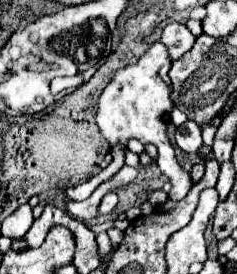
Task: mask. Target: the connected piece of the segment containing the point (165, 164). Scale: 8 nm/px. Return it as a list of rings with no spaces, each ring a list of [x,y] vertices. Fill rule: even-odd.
[[[155,42],[139,60],[137,64],[129,64],[123,70],[119,70],[109,86],[103,90],[97,102],[97,126],[101,134],[113,144],[127,144],[129,138],[137,138],[143,144],[155,144],[159,150],[159,168],[161,172],[169,178],[171,182],[171,192],[169,200],[183,200],[187,192],[191,190],[191,178],[189,172],[185,172],[173,154],[173,146],[167,138],[165,130],[165,120],[163,114],[167,114],[173,106],[169,94],[171,94],[171,82],[169,82],[169,72],[171,60],[165,52],[165,46],[161,42]]]

